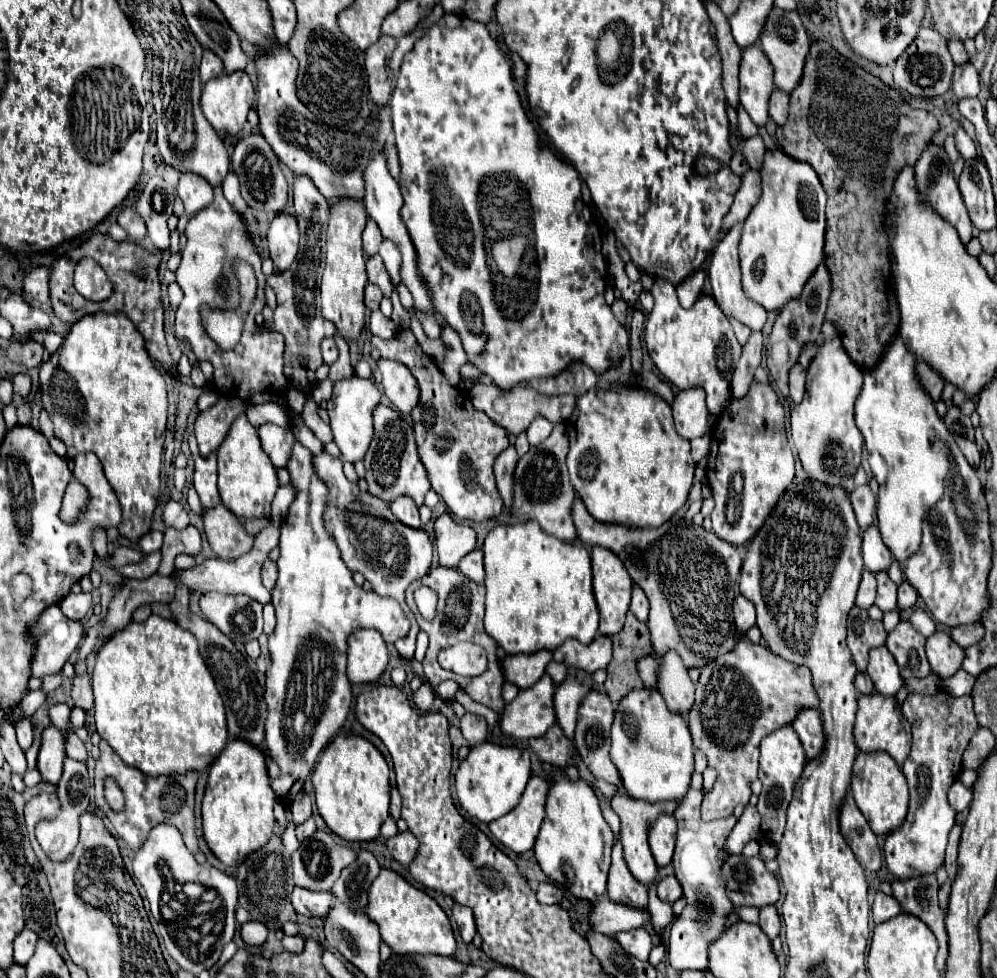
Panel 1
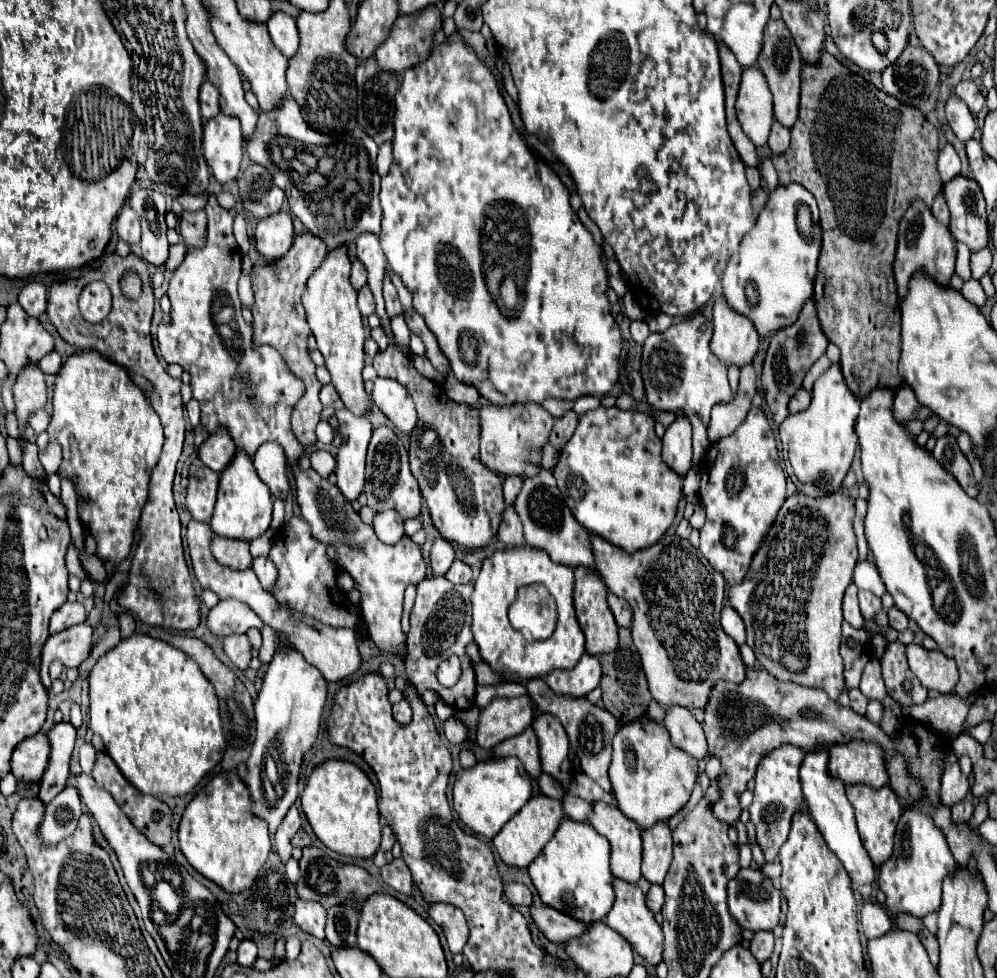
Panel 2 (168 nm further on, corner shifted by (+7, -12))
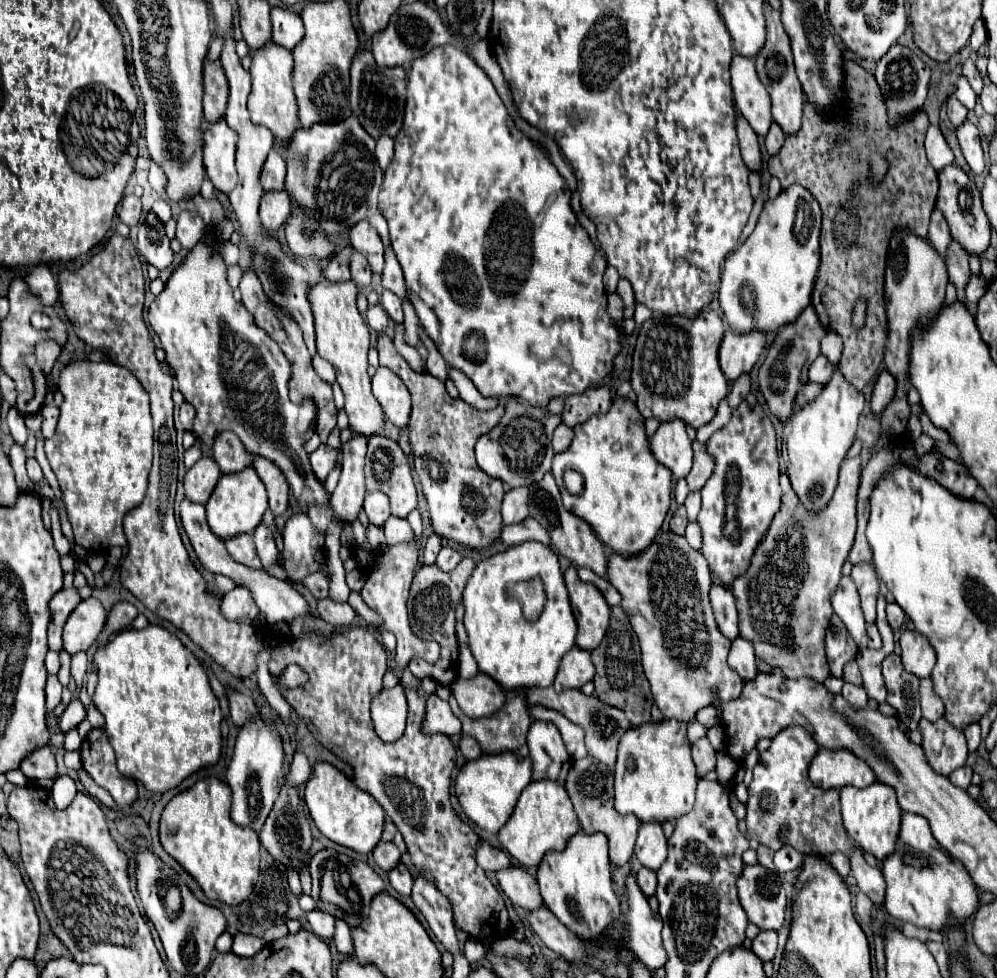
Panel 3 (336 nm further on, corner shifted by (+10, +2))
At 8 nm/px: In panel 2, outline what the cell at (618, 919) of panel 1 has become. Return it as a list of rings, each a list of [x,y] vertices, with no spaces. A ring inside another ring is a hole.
[[[530,906],[530,916],[538,930],[552,942],[564,942],[570,936],[576,936],[588,928],[586,924],[580,924],[548,906]]]

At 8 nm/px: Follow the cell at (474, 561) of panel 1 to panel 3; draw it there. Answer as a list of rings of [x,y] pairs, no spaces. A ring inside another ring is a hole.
[[[445,546],[441,552],[439,552],[439,556],[437,556],[437,566],[443,570],[443,572],[449,572],[449,570],[453,570],[459,562],[461,562],[461,554],[457,552],[457,550],[453,550],[453,548],[449,548],[449,546]]]

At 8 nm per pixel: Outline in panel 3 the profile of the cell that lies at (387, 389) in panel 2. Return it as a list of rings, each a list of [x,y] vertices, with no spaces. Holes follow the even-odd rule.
[[[379,366],[373,380],[373,394],[379,400],[385,416],[397,428],[405,428],[411,414],[411,394],[405,388],[405,382],[397,378],[389,368]]]

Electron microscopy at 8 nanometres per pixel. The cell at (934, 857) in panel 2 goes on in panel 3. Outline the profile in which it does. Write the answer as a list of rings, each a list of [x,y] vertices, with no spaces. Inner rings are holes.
[[[903,812],[895,852],[883,860],[883,878],[887,884],[885,910],[897,920],[923,928],[945,930],[949,912],[957,918],[957,922],[965,922],[977,910],[977,888],[965,868],[951,860],[945,852],[941,852],[941,856],[927,856],[933,850],[939,850],[939,842],[933,838],[929,822],[921,816]]]

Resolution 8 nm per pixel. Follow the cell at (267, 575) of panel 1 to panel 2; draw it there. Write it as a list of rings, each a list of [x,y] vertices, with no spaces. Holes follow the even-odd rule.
[[[258,556],[258,558],[254,558],[252,568],[254,568],[260,584],[262,584],[264,588],[272,590],[274,582],[276,582],[276,578],[278,578],[278,570],[276,570],[274,562],[272,562],[268,556]]]

